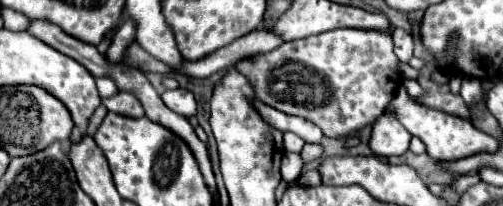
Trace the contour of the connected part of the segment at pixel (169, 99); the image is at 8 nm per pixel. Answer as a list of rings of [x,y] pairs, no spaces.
[[[171,89],[171,91],[165,91],[165,93],[161,95],[161,99],[163,99],[163,103],[165,103],[171,111],[175,111],[175,113],[187,117],[187,119],[195,115],[197,105],[195,105],[193,93],[187,91],[187,89]]]

